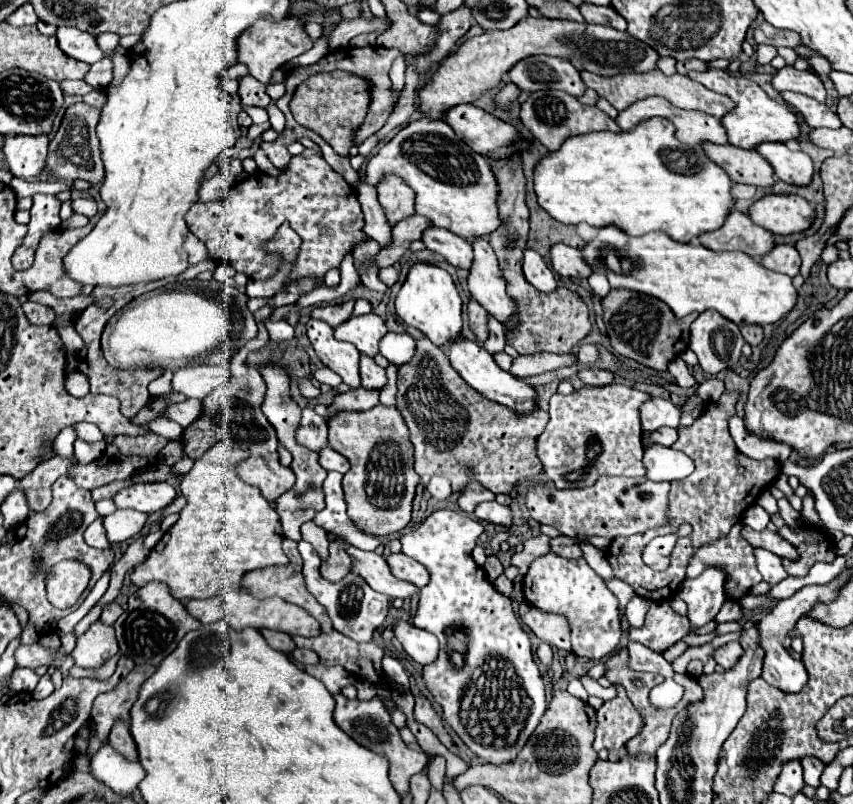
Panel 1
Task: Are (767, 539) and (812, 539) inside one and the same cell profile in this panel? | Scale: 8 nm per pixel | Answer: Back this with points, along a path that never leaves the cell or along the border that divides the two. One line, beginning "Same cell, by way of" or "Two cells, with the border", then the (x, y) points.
Two cells, with the border (778, 531), (778, 534), (788, 540), (788, 542), (791, 542), (799, 552), (798, 561), (783, 559)

